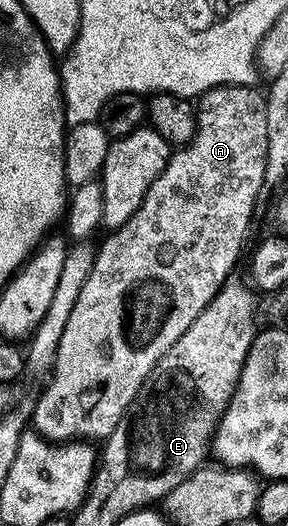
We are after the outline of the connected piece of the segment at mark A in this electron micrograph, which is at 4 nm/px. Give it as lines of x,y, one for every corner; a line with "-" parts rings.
221,84
221,85
220,85
220,87
218,87
218,88
209,88
209,89
208,89
208,91
206,91
206,92
204,92
204,93
202,93
202,95
201,95
201,97
200,97
200,99
199,99
199,100
198,100
198,101
197,101
197,104
196,104
196,111
197,111
197,113
198,113
198,121
197,121
197,122
196,122
196,134
195,134
195,135
194,135
194,137
193,137
193,138
192,138
192,142
191,142
191,143
190,143
190,144
188,144
188,145
186,145
186,147
184,147
184,148
179,148
179,149
177,149
177,150
174,150
174,151
171,151
171,153
170,153
170,161
169,161
169,162
168,162
168,166
164,166
164,170
163,170
163,171
162,171
162,172
161,172
161,173
160,173
160,174
159,174
159,175
158,175
158,177
157,177
157,178
156,178
156,182
152,182
152,186
148,186
148,194
144,194
144,202
140,202
140,210
136,210
136,214
132,214
132,218
128,218
128,222
124,222
124,226
120,226
120,227
119,227
119,228
115,228
115,229
113,229
113,231
111,231
111,232
110,232
110,233
109,233
109,235
110,235
110,237
108,237
108,238
107,238
107,240
106,240
106,241
104,241
104,242
103,242
103,244
102,244
102,245
101,245
101,244
100,244
100,243
99,243
99,244
98,244
98,245
97,245
97,248
96,248
96,251
95,251
95,253
94,253
94,265
93,265
93,266
92,266
92,274
88,274
88,282
84,282
84,286
83,286
83,288
81,288
81,289
80,289
80,298
76,298
76,306
72,306
72,315
70,315
70,317
68,317
68,323
67,323
67,324
65,324
65,325
64,325
64,334
60,334
60,346
59,346
59,347
58,347
58,349
57,349
57,350
56,350
56,358
55,358
55,359
54,359
54,366
53,366
53,369
52,369
52,373
51,373
51,374
50,374
50,375
49,375
49,378
48,378
48,381
49,381
49,380
50,380
50,382
49,382
49,383
48,383
48,384
47,384
47,386
46,386
46,390
45,390
45,391
44,391
44,392
43,392
43,394
42,394
42,397
40,397
40,398
39,398
39,400
38,400
38,401
36,401
36,402
35,402
35,404
34,404
34,412
33,412
33,408
32,408
32,428
33,428
33,431
35,431
35,432
38,432
38,433
39,433
39,434
40,434
40,435
42,435
42,436
43,436
43,438
44,438
44,439
46,439
46,440
52,440
52,441
54,441
54,443
56,443
56,444
65,444
65,443
67,443
67,442
102,442
102,441
105,441
105,439
106,439
106,437
108,437
108,436
110,436
110,435
111,435
111,434
112,434
112,430
116,430
116,426
117,426
117,425
118,425
118,424
119,424
119,422
120,422
120,421
121,421
121,420
122,420
122,419
123,419
123,418
125,418
125,417
126,417
126,414
127,414
127,412
129,412
129,410
130,410
130,407
131,407
131,406
132,406
132,402
133,402
133,401
134,401
134,400
135,400
135,398
136,398
136,397
138,397
138,391
140,391
140,389
141,389
141,388
142,388
142,387
143,387
143,386
144,386
144,382
145,382
145,381
146,381
146,379
147,379
147,378
148,378
148,374
152,374
152,370
153,370
153,369
154,369
154,367
155,367
155,366
156,366
156,362
160,362
160,358
164,358
164,354
168,354
168,350
172,350
172,346
176,346
176,338
180,338
180,337
182,337
182,335
183,335
183,334
184,334
184,330
188,330
188,326
192,326
192,322
196,322
196,318
200,318
200,314
201,314
201,313
202,313
202,312
203,312
203,311
204,311
204,309
206,309
206,307
207,307
207,306
208,306
208,302
212,302
212,298
216,298
216,294
217,294
217,293
218,293
218,292
219,292
219,290
221,290
221,289
222,289
222,287
224,287
224,285
225,285
225,284
226,284
226,281
227,281
227,280
229,280
229,279
231,279
231,276
232,276
232,273
233,273
233,272
230,272
230,271
232,271
232,270
233,270
233,268
234,268
234,267
236,267
236,266
237,266
237,264
238,264
238,259
240,259
240,258
241,258
241,256
242,256
242,247
244,247
244,246
245,246
245,244
246,244
246,235
248,235
248,234
249,234
249,232
250,232
250,223
252,223
252,222
253,222
253,220
254,220
254,207
256,207
256,206
257,206
257,204
258,204
258,195
260,195
260,194
261,194
261,195
263,195
263,192
264,192
264,189
263,189
263,184
264,184
264,182
265,182
265,162
266,162
266,159
267,159
267,158
268,158
268,135
267,135
267,115
266,115
266,114
265,114
265,106
266,106
266,97
265,97
265,95
263,95
263,93
262,93
262,92
261,92
261,91
260,91
260,92
259,92
259,93
258,93
258,92
257,92
257,90
256,90
256,89
257,89
257,87
254,87
254,86
247,86
247,85
245,85
245,84

